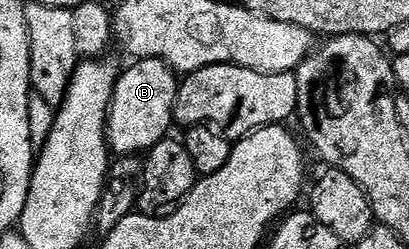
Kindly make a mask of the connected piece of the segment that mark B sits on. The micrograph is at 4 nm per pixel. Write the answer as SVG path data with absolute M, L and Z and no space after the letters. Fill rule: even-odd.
M143 57L132 62L129 70L122 72L115 83L113 98L109 104L109 118L105 124L105 137L109 148L117 155L144 155L155 143L166 140L170 136L169 128L174 128L173 108L177 98L178 74L166 61L154 57Z

